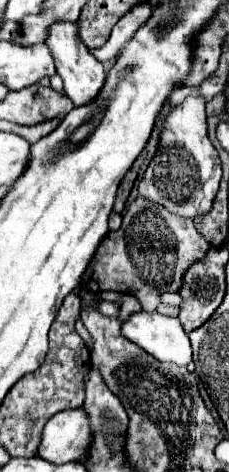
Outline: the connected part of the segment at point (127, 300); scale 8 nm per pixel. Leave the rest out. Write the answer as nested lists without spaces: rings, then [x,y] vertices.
[[[102,292],[100,294],[104,300],[112,300],[112,302],[120,302],[120,314],[118,318],[124,322],[130,318],[130,314],[136,314],[142,310],[138,298],[130,296],[130,294],[120,294],[120,292]]]

